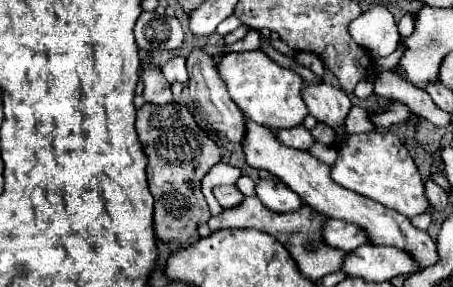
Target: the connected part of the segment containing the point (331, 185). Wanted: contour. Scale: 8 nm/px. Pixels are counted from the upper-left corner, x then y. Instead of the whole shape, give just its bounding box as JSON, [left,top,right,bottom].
[241,118,437,268]

